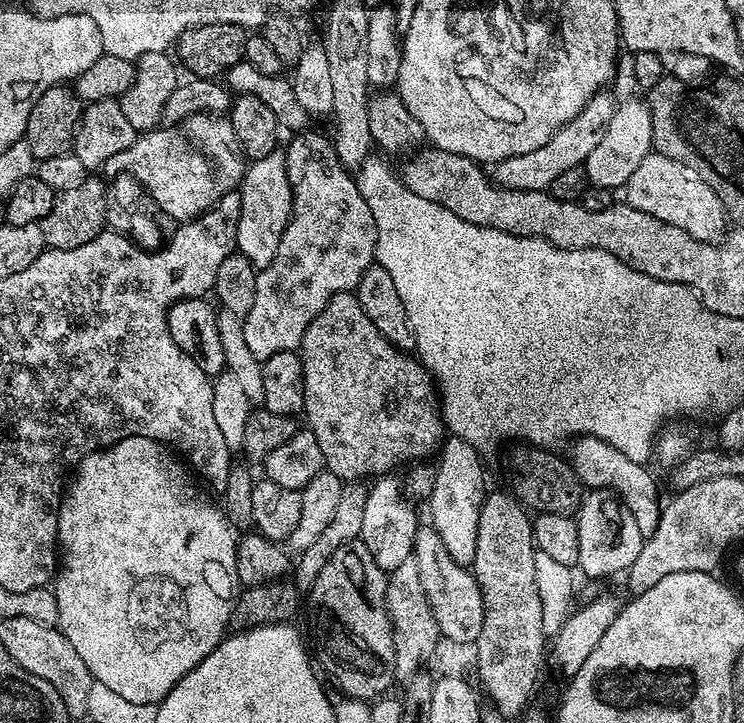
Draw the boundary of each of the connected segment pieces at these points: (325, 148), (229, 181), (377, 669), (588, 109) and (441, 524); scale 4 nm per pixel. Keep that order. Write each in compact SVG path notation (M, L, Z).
M305 130L291 137L288 148L283 149L284 167L288 185L292 188L292 216L288 220L274 262L259 269L254 286L254 306L242 318L246 345L254 358L264 361L274 354L295 352L302 338L314 322L314 318L339 292L352 292L358 286L362 274L376 260L376 223L366 198L356 185L355 175L341 164L331 139L320 132Z
M199 112L177 124L157 126L150 132L137 135L135 142L122 150L122 154L114 154L114 158L104 164L102 172L108 178L123 172L132 176L143 186L147 199L152 199L160 207L159 211L163 215L173 216L176 221L183 222L201 216L227 192L233 191L243 180L245 167L246 157L232 129L231 119L220 114Z
M353 542L333 552L333 556L318 574L311 592L306 596L308 620L316 631L316 640L320 643L321 650L334 663L341 664L339 691L359 700L375 701L391 689L388 688L391 684L397 683L392 619L388 617L388 603L386 602L387 590L388 576L371 557L370 550L361 542Z
M601 90L589 98L588 104L570 122L566 122L552 135L546 146L538 146L538 150L529 150L527 154L514 154L514 158L498 160L491 165L490 176L495 183L510 190L538 190L543 192L554 182L554 178L565 170L583 166L590 158L590 153L598 142L602 142L602 134L614 114L617 101L612 100L608 90Z
M449 435L439 453L437 478L430 499L432 519L430 524L436 528L445 543L446 550L457 563L471 565L478 546L478 518L486 499L484 488L484 464L480 461L481 449L475 448L462 438Z

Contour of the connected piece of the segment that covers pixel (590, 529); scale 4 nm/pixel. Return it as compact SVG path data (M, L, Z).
M591 489L581 501L576 512L579 530L578 568L592 578L604 578L618 572L627 571L640 554L645 542L636 522L628 518L628 524L614 524L612 516L604 516L606 510L616 510L614 499L618 497L612 489Z

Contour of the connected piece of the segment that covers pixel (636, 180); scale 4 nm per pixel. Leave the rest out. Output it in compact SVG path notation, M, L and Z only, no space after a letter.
M654 150L638 162L638 170L630 174L622 192L628 195L625 196L626 202L632 208L642 210L670 226L678 226L678 230L686 230L686 234L699 240L719 241L725 231L726 213L718 194L714 194L710 185L697 172L690 170L690 166L674 162L674 158L666 158Z

